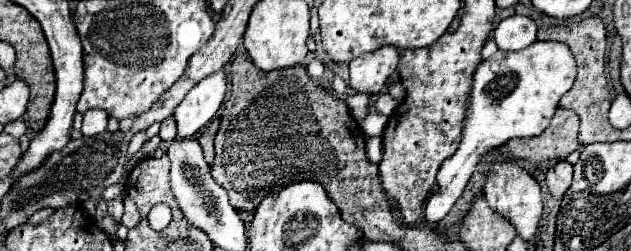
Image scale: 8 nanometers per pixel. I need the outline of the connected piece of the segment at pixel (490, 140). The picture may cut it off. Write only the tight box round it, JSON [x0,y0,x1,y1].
[425,41,575,223]

